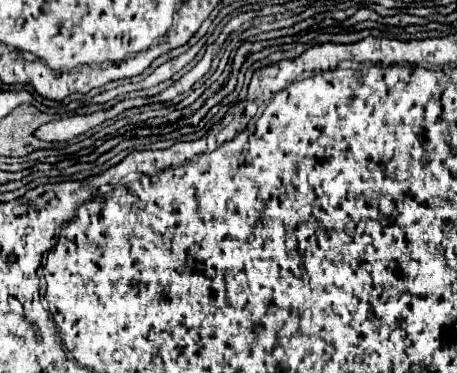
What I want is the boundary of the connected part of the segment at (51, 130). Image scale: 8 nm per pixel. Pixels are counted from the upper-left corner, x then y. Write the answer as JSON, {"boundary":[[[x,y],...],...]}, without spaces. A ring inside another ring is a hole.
{"boundary":[[[125,99],[121,103],[117,103],[115,107],[107,109],[107,111],[97,111],[91,115],[73,115],[73,117],[63,117],[59,121],[53,123],[45,123],[35,131],[35,137],[41,141],[69,141],[75,139],[83,133],[87,133],[89,129],[101,125],[107,119],[117,117],[123,109],[131,109],[137,107],[137,99]]]}

